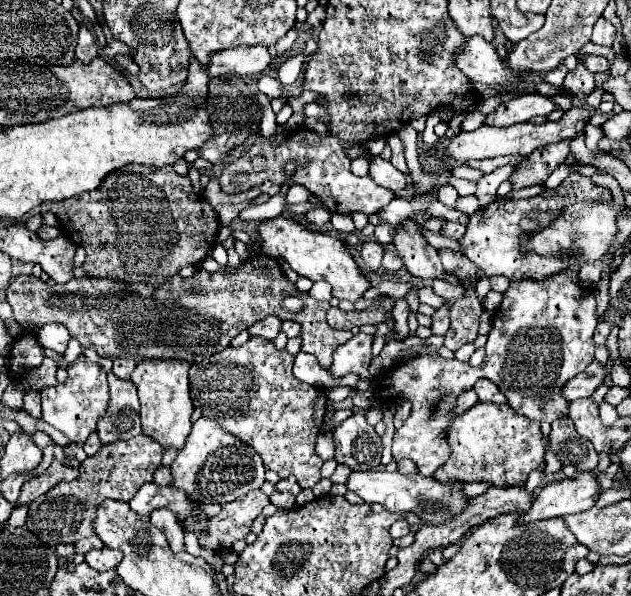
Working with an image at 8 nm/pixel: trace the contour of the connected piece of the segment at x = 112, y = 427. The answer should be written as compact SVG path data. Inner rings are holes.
M113 371L107 373L107 379L111 401L105 417L101 417L101 423L97 423L97 433L103 447L113 441L131 439L141 433L139 397L135 383L131 379L119 379Z

